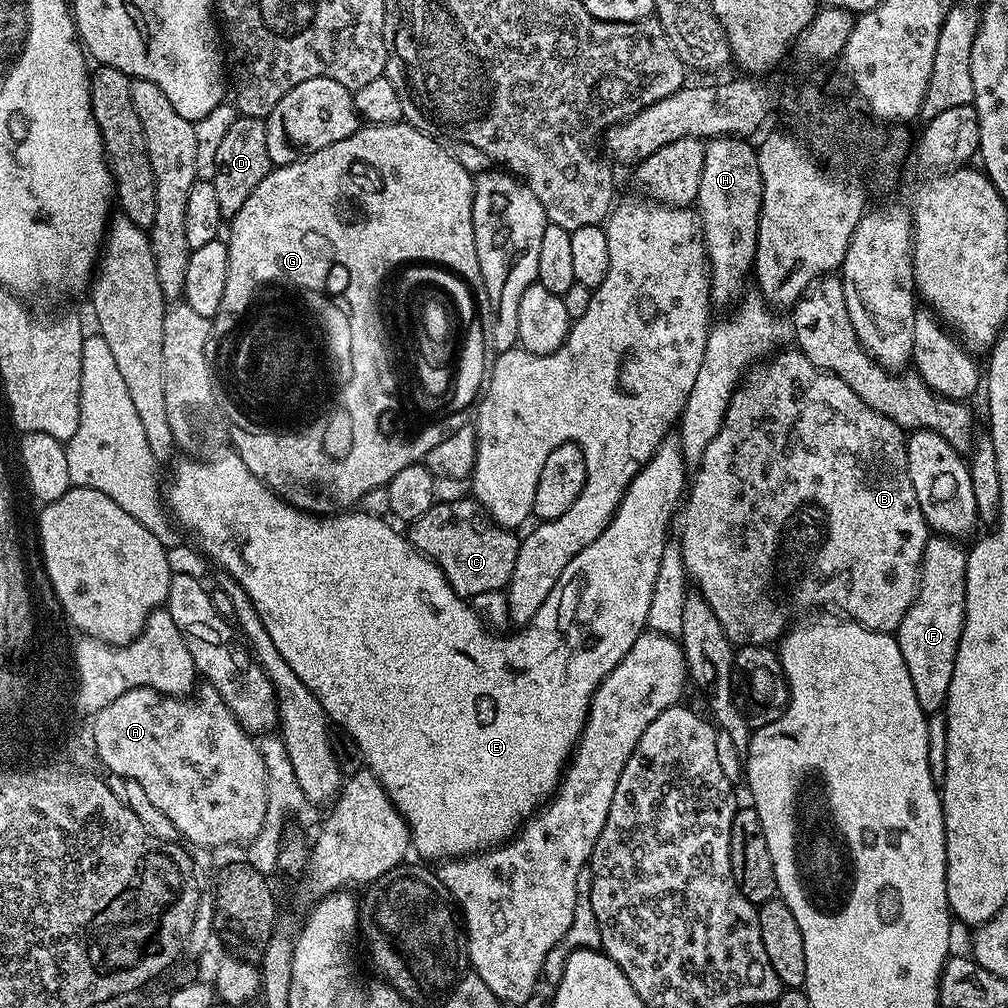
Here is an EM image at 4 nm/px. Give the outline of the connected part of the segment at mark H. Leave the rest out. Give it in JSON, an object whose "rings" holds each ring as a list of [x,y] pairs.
{"rings":[[[717,136],[709,139],[704,146],[702,182],[698,186],[694,208],[708,255],[712,302],[716,306],[731,305],[745,291],[744,279],[747,276],[749,279],[756,262],[762,174],[758,174],[756,148],[748,143],[744,138]]]}

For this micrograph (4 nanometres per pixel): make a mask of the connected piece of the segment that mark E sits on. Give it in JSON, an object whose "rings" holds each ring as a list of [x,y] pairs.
{"rings":[[[669,434],[665,436],[663,442],[656,448],[656,453],[652,455],[651,460],[640,469],[637,476],[632,479],[627,492],[624,493],[622,502],[618,506],[616,513],[612,516],[612,521],[605,526],[600,536],[594,538],[594,542],[590,542],[590,546],[586,546],[586,550],[581,552],[573,558],[570,566],[566,566],[566,570],[562,570],[562,578],[558,578],[558,582],[554,582],[554,590],[550,590],[550,594],[546,598],[546,602],[542,602],[542,606],[538,606],[538,614],[534,614],[534,618],[528,624],[523,625],[513,636],[500,636],[504,634],[497,634],[495,631],[489,630],[484,621],[476,615],[471,603],[465,597],[459,596],[456,591],[450,586],[450,582],[442,574],[442,570],[437,566],[433,560],[429,560],[427,556],[422,555],[411,540],[403,531],[395,532],[387,523],[389,522],[385,517],[372,516],[366,511],[357,510],[357,512],[344,512],[341,516],[311,516],[308,512],[299,512],[292,503],[289,502],[283,495],[277,494],[271,488],[265,486],[261,480],[254,478],[254,474],[250,474],[250,470],[246,470],[246,462],[242,462],[242,458],[238,458],[238,454],[231,450],[225,450],[221,456],[216,456],[213,460],[204,460],[208,458],[180,458],[175,461],[176,469],[172,472],[172,481],[167,481],[166,484],[166,508],[170,513],[171,519],[175,521],[181,529],[189,528],[190,531],[196,535],[196,540],[200,543],[200,548],[209,556],[210,559],[216,560],[216,564],[227,575],[232,576],[238,581],[246,590],[246,594],[250,596],[250,602],[254,602],[254,610],[258,610],[258,618],[262,618],[262,622],[266,626],[266,634],[270,634],[270,638],[274,642],[274,646],[278,646],[278,654],[282,654],[282,658],[286,658],[286,662],[290,662],[290,670],[294,670],[294,674],[298,674],[298,678],[302,678],[302,682],[307,688],[313,692],[318,698],[318,702],[324,707],[324,713],[327,714],[329,721],[341,724],[350,735],[356,739],[356,744],[360,747],[360,752],[364,755],[367,771],[376,775],[378,782],[382,782],[382,786],[386,790],[386,794],[390,798],[390,802],[400,812],[401,818],[408,823],[408,834],[410,837],[411,847],[414,852],[417,852],[425,861],[436,860],[435,862],[443,862],[449,858],[458,856],[471,856],[473,852],[483,852],[493,846],[499,846],[512,839],[516,835],[518,829],[523,825],[524,821],[529,819],[555,793],[556,789],[560,787],[560,781],[564,774],[564,769],[567,768],[569,760],[572,758],[573,751],[576,747],[577,740],[580,739],[580,731],[584,728],[584,721],[588,719],[588,707],[592,704],[592,695],[596,692],[597,686],[609,676],[614,670],[614,666],[618,666],[622,662],[622,658],[626,658],[626,654],[630,650],[630,646],[634,646],[636,638],[646,631],[648,622],[648,615],[650,614],[650,598],[654,590],[654,578],[658,578],[658,570],[662,562],[662,554],[664,553],[665,544],[669,543],[670,536],[668,536],[668,523],[672,520],[672,511],[677,511],[678,505],[682,500],[682,493],[686,488],[686,476],[684,480],[684,468],[686,469],[686,461],[684,459],[684,452],[680,448],[680,437],[676,434]]]}

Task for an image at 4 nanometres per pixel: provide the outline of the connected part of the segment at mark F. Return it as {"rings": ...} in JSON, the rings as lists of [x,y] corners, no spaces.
{"rings":[[[929,535],[920,563],[916,601],[906,610],[906,618],[902,618],[894,633],[906,670],[910,670],[910,682],[914,682],[918,706],[922,706],[925,714],[939,713],[947,705],[950,678],[954,678],[954,658],[958,654],[966,610],[968,554],[965,545],[960,544],[963,543],[959,539],[950,536]]]}

